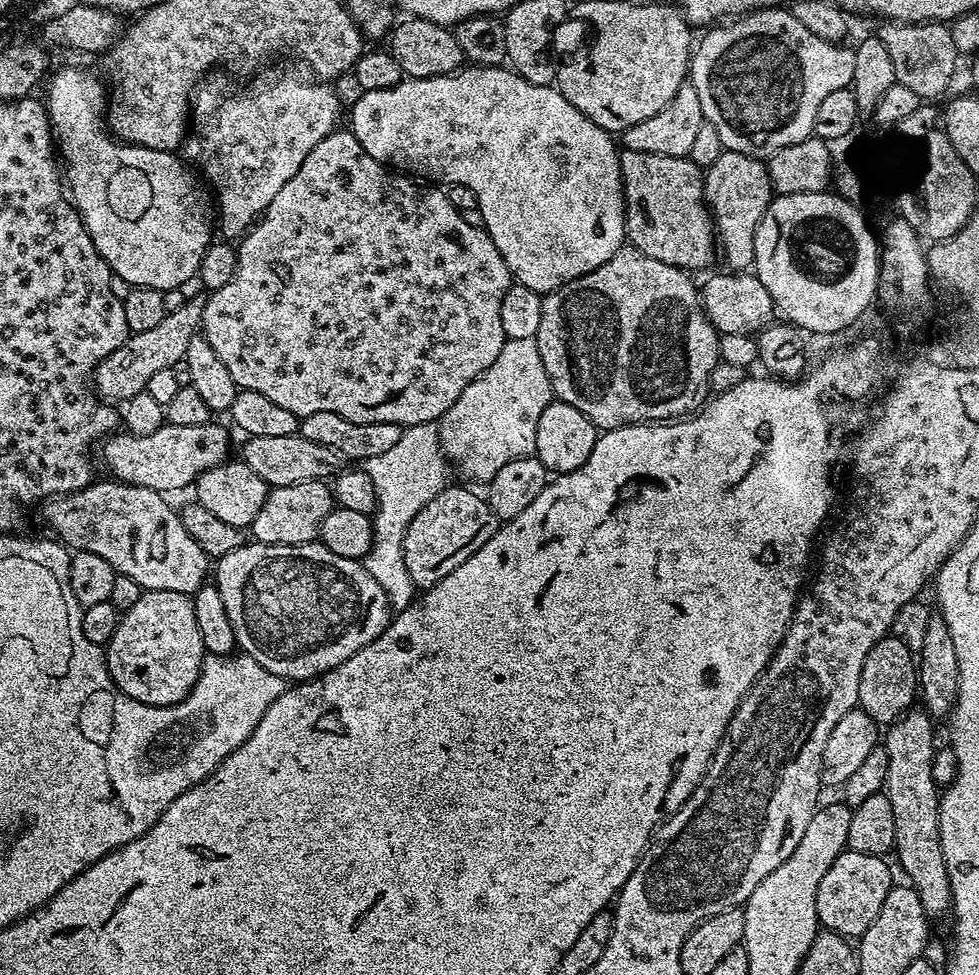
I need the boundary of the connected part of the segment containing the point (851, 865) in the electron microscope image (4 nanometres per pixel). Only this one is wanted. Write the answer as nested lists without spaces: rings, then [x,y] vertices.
[[[851,850],[840,852],[838,858],[834,858],[834,866],[830,866],[830,870],[826,870],[825,876],[822,877],[822,882],[818,882],[816,909],[821,925],[825,929],[837,932],[839,936],[845,938],[859,938],[864,935],[866,930],[870,930],[870,922],[874,922],[874,918],[878,918],[878,910],[882,910],[882,902],[886,902],[886,894],[890,894],[890,890],[894,886],[892,868],[886,861],[884,856],[858,854]]]

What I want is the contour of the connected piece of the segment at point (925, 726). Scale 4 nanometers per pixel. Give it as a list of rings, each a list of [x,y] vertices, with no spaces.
[[[909,710],[896,720],[893,724],[887,725],[886,731],[882,736],[882,746],[886,750],[888,755],[888,762],[886,764],[886,782],[883,786],[883,793],[890,798],[890,807],[894,810],[894,838],[896,839],[896,847],[894,849],[894,856],[900,859],[900,868],[905,872],[907,883],[916,891],[918,898],[922,898],[922,910],[930,918],[936,918],[936,916],[947,917],[952,911],[952,891],[950,890],[950,878],[948,877],[948,871],[946,870],[946,858],[942,858],[942,838],[940,837],[940,797],[942,795],[941,789],[936,789],[936,772],[932,769],[932,755],[936,752],[936,736],[932,733],[932,724],[934,724],[933,717],[929,716],[927,711]]]

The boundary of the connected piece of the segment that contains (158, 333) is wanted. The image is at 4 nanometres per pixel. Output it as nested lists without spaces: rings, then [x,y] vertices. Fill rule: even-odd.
[[[189,295],[178,310],[165,312],[162,322],[158,322],[151,330],[133,332],[128,339],[114,350],[97,366],[94,373],[94,391],[105,402],[123,402],[134,398],[134,394],[145,391],[150,377],[162,370],[172,368],[182,360],[190,342],[201,331],[200,319],[204,313],[205,297]]]

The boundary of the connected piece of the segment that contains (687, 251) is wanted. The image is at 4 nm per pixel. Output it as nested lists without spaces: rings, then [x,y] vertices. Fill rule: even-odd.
[[[624,148],[620,152],[620,173],[624,183],[624,231],[629,245],[650,258],[658,258],[658,262],[666,262],[675,268],[693,270],[692,268],[704,268],[712,259],[718,256],[718,241],[712,222],[712,213],[709,212],[707,204],[704,203],[704,172],[687,156],[667,156],[666,154],[642,154],[642,150],[630,150]]]

